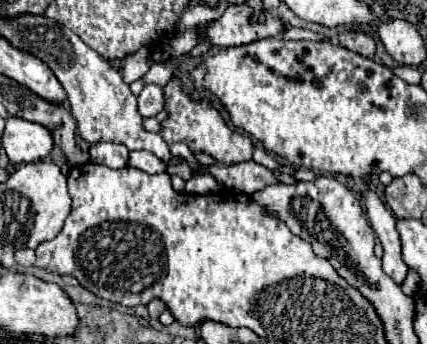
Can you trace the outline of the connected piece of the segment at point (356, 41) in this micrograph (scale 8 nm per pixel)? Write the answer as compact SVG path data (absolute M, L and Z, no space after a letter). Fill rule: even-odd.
M342 32L338 36L340 44L360 56L366 56L366 58L372 58L374 52L376 52L376 44L372 40L372 36L364 34L364 32Z

